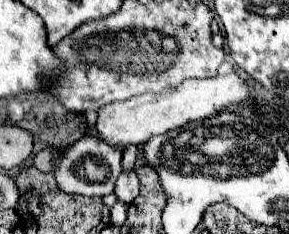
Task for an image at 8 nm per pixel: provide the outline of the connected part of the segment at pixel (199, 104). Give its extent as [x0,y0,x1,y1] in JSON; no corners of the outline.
[97,73,251,149]

